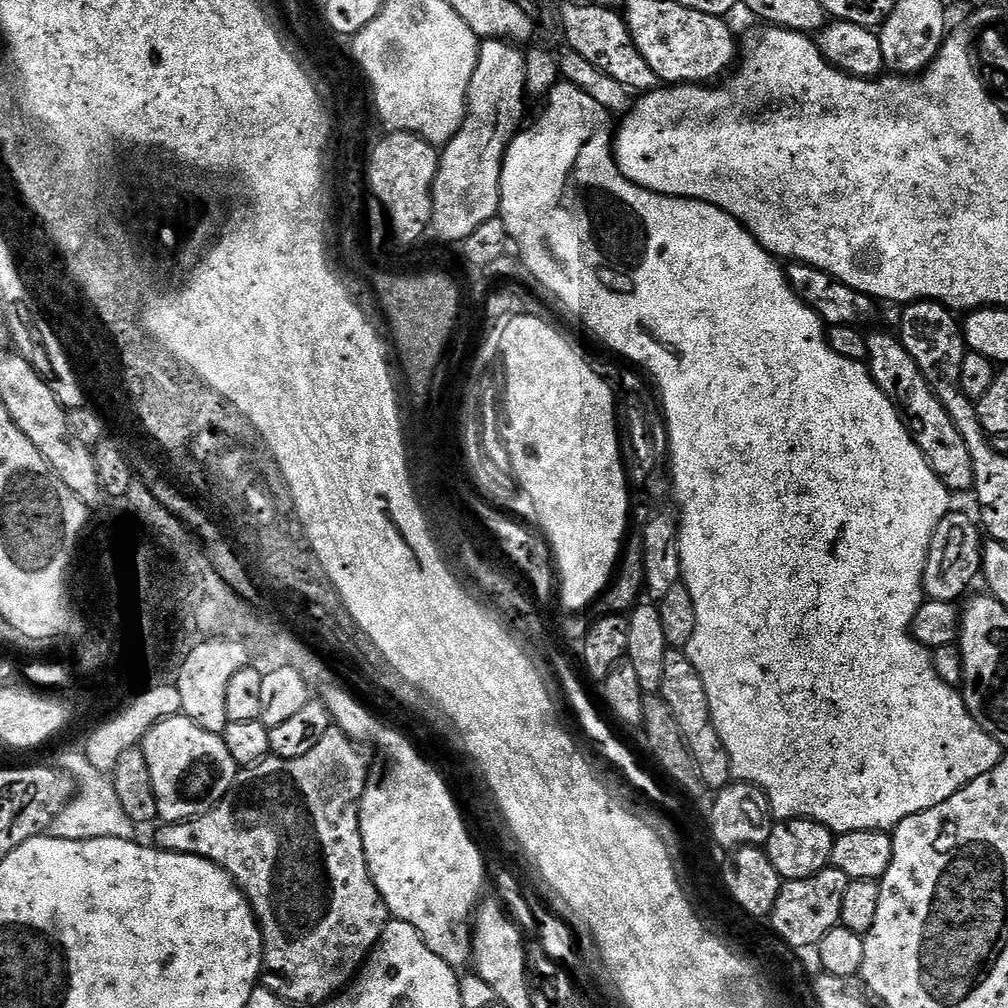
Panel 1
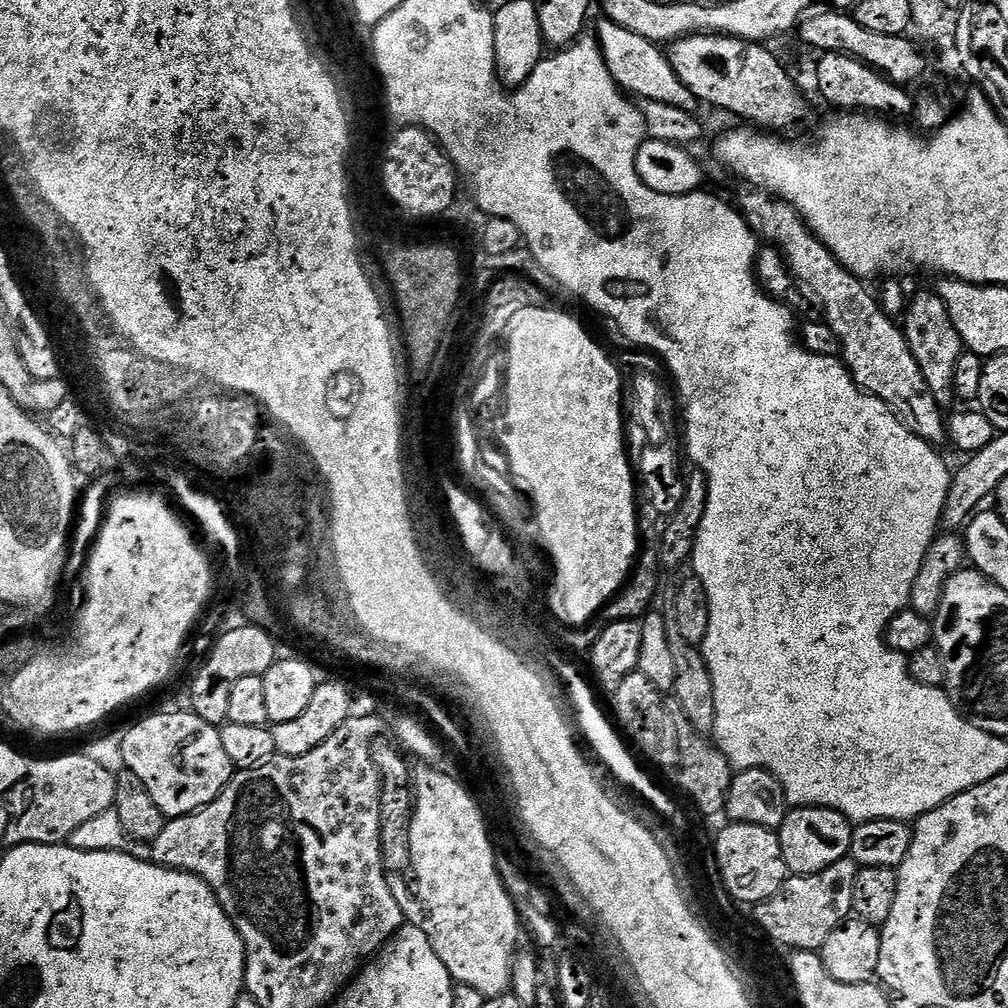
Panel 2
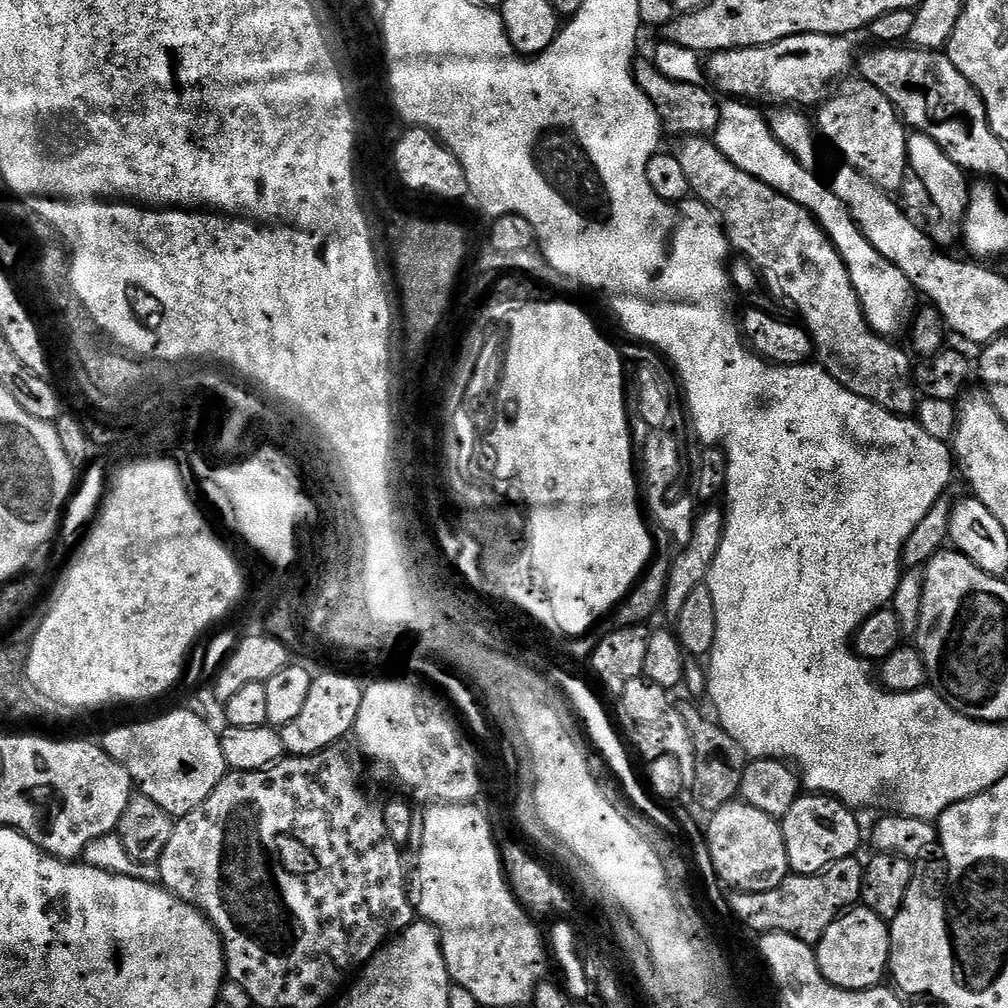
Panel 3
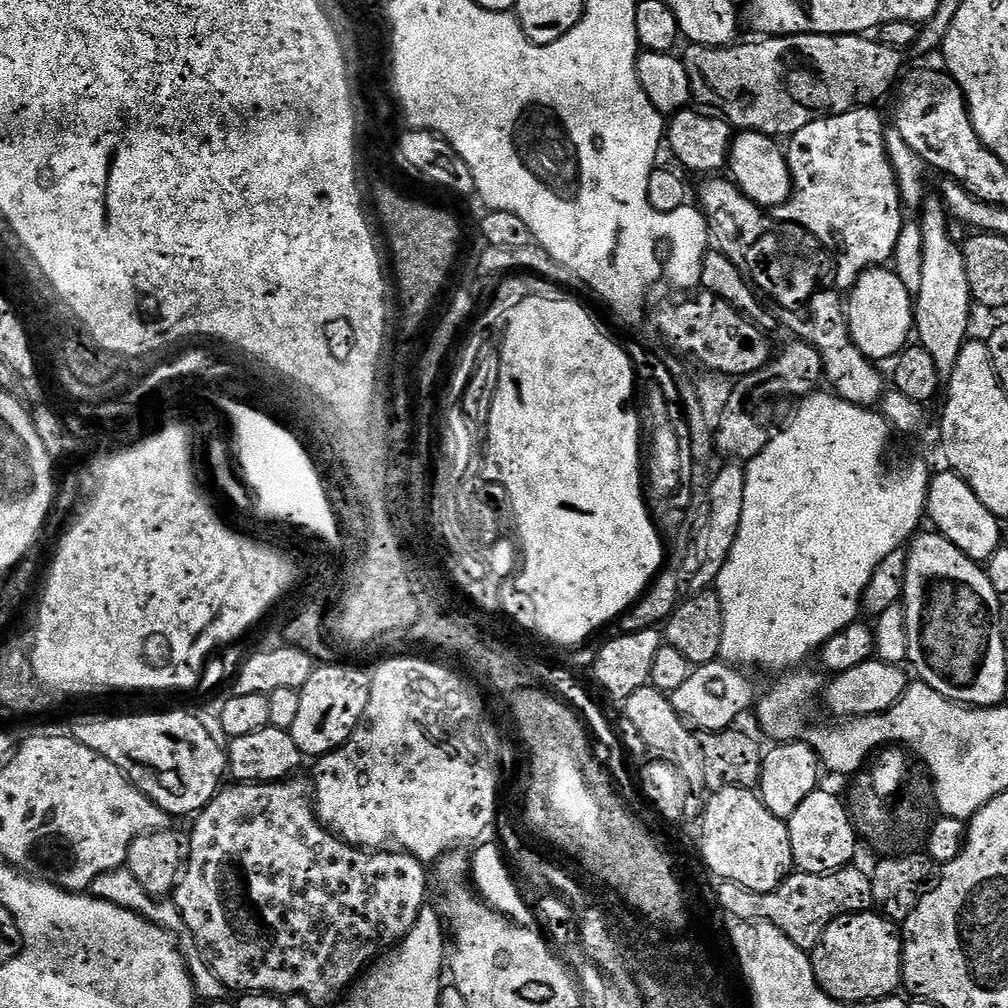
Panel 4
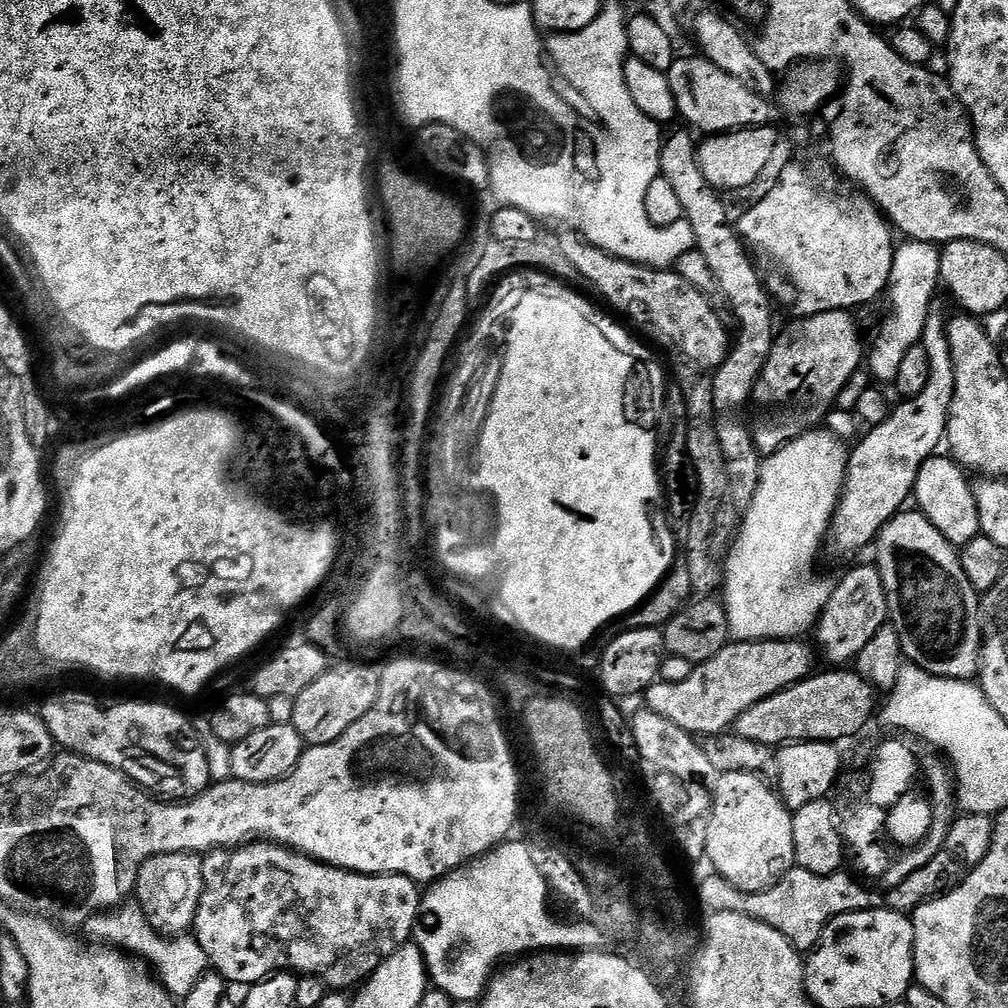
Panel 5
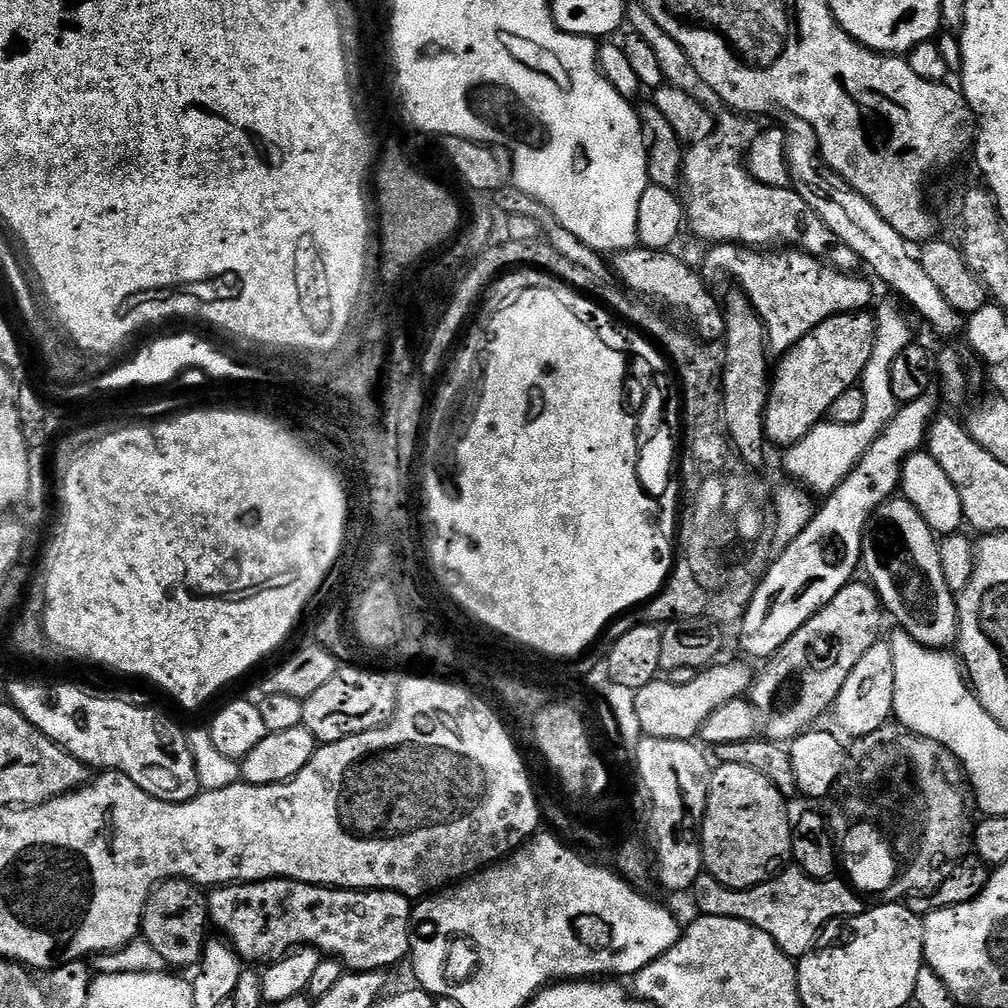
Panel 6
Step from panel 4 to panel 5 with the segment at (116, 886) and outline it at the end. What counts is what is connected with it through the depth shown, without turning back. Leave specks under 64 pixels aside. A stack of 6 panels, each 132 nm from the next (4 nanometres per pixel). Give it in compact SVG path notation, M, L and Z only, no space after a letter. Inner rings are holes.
M116 910L111 914L97 915L90 924L90 929L92 928L93 934L96 935L93 937L97 941L107 942L143 961L158 977L160 985L168 991L169 996L182 998L190 994L190 990L198 986L198 982L210 968L206 954L195 935L185 934L175 938L159 936L139 910L132 910L132 913L124 911Z

